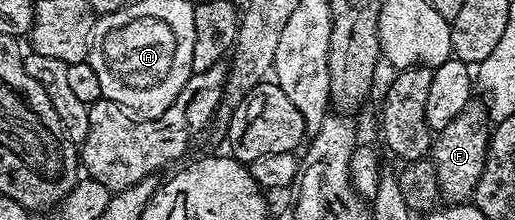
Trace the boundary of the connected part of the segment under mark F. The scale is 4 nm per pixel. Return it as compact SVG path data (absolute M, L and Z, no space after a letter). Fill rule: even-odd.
M471 102L455 118L455 122L436 133L431 149L431 159L438 176L440 199L445 202L465 202L470 199L483 174L491 135L490 113L484 103Z

